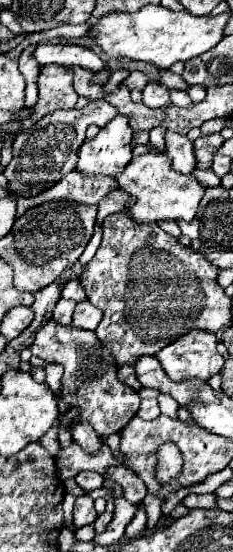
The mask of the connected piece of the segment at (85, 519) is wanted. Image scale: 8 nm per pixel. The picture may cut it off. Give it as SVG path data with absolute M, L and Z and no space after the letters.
M84 493L82 497L76 497L76 503L74 503L74 525L76 527L84 527L84 525L90 525L94 523L98 517L98 513L94 511L94 499Z

